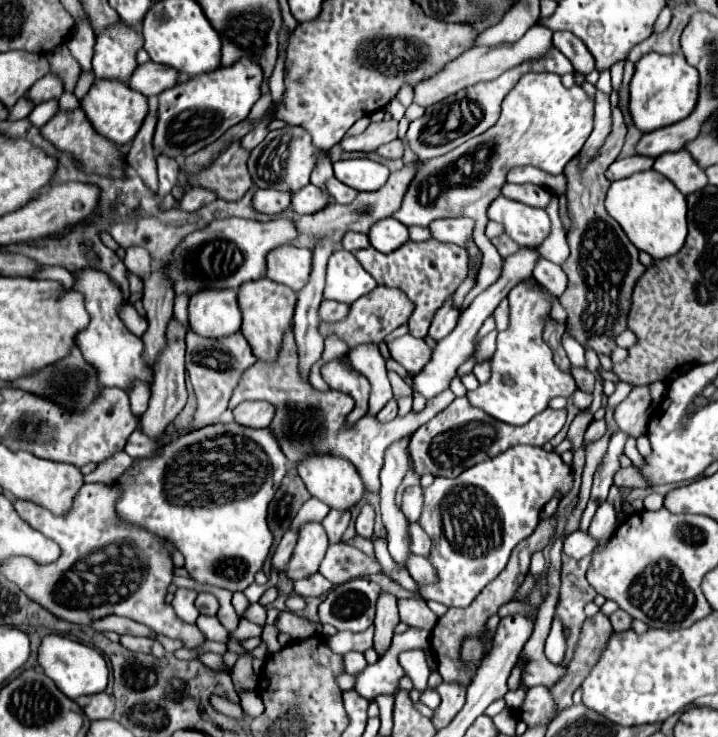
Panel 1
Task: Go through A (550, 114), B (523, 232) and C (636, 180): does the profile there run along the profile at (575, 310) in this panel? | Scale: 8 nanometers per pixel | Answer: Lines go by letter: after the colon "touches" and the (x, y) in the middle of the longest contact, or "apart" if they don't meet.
A: touches (569, 160)
B: apart
C: touches (616, 220)

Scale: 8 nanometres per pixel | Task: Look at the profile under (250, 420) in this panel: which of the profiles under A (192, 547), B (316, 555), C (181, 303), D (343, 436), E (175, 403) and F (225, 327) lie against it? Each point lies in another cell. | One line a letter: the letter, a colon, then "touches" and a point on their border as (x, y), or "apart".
A: touches (249, 426)
B: apart
C: apart
D: touches (262, 400)
E: apart
F: apart

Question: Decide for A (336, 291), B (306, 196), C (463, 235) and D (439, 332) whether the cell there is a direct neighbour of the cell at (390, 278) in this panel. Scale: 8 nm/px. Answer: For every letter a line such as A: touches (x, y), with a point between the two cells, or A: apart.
A: touches (365, 269)
B: apart
C: touches (448, 242)
D: touches (435, 312)

